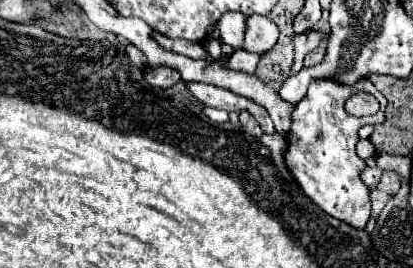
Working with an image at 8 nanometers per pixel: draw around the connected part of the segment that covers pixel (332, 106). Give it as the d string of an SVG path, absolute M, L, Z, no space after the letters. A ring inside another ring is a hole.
M315 79L305 95L305 99L295 107L293 111L293 127L289 131L287 143L289 149L285 153L285 161L303 189L303 193L317 203L327 215L345 221L347 225L355 229L365 229L369 215L371 215L371 201L369 201L369 189L361 181L361 171L367 167L365 161L355 153L355 145L359 141L359 127L363 125L377 125L385 119L385 107L387 99L367 81L349 87L335 83L331 79ZM367 91L375 95L379 101L379 111L369 117L355 117L345 111L345 101L357 93Z

